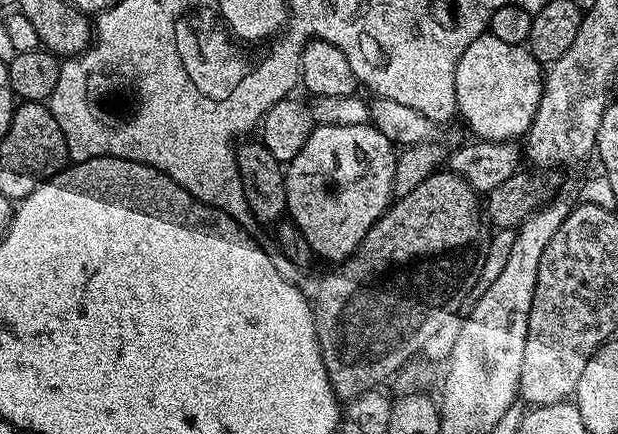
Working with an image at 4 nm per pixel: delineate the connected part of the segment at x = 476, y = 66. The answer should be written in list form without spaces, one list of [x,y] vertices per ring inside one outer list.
[[[490,30],[482,32],[455,67],[455,107],[481,140],[518,141],[531,129],[543,93],[544,65],[523,44],[503,42]]]

